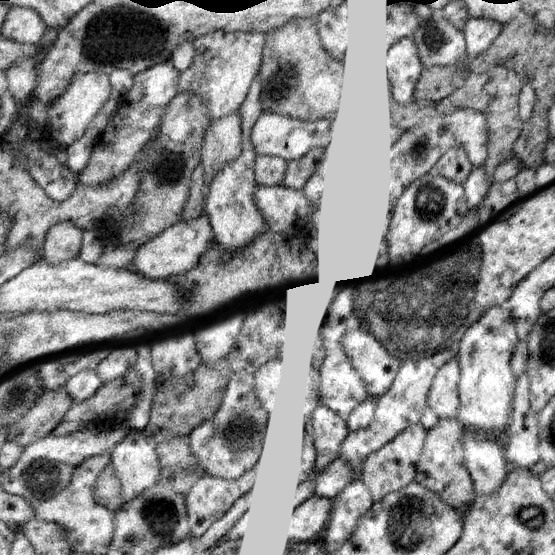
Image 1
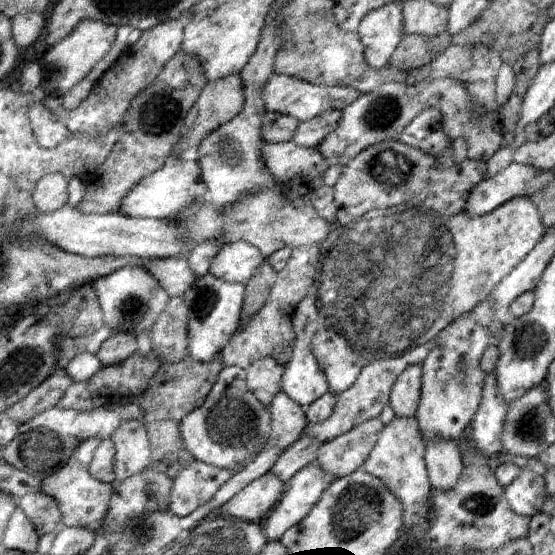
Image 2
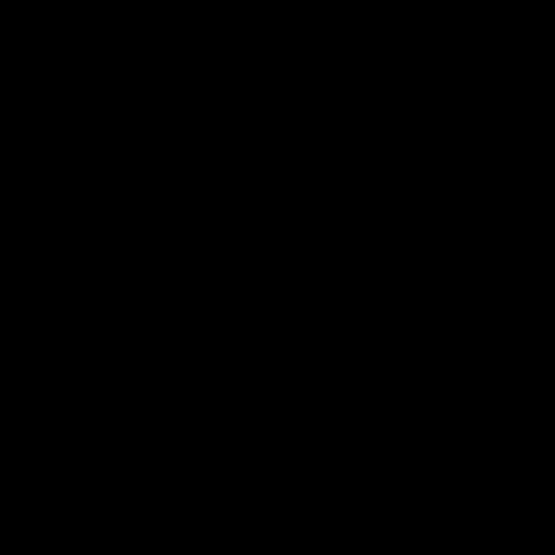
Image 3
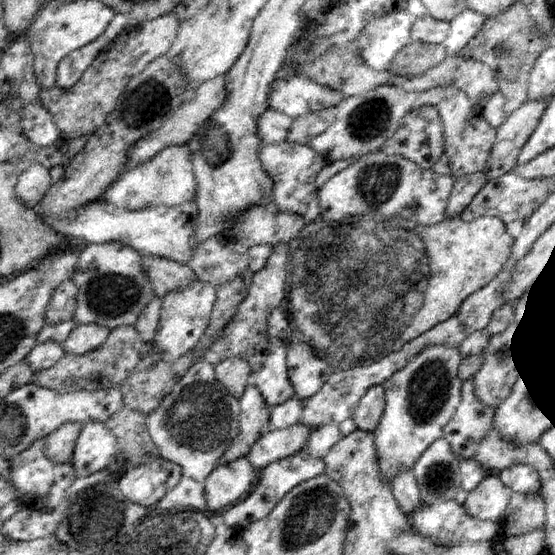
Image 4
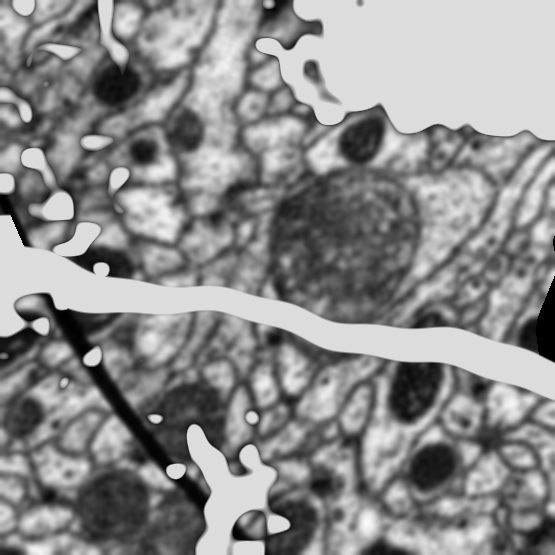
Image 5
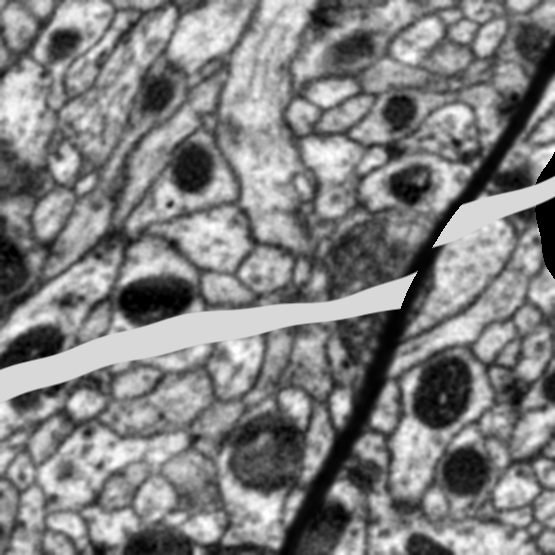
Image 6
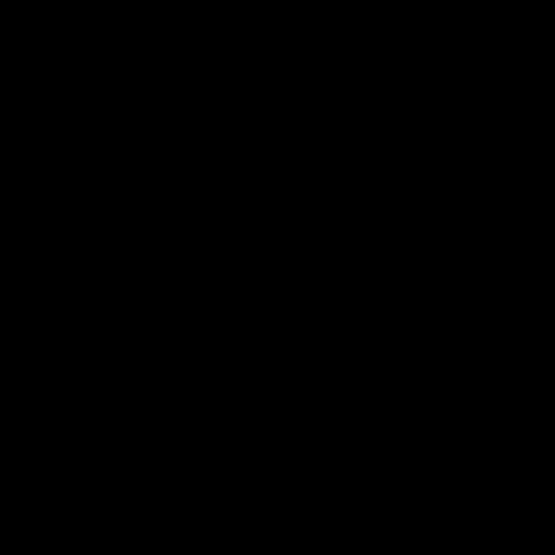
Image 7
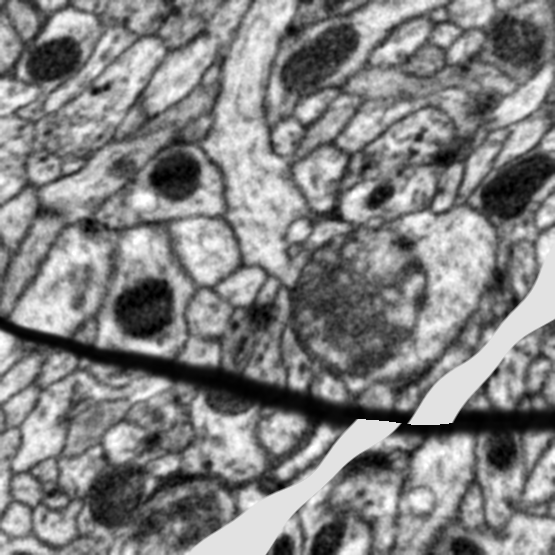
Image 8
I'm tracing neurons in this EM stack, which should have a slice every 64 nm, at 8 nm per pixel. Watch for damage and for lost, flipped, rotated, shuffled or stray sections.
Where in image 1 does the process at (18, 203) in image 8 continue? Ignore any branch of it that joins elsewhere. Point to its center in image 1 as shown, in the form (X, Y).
(61, 243)

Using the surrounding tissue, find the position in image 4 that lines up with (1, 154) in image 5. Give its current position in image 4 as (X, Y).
(24, 177)

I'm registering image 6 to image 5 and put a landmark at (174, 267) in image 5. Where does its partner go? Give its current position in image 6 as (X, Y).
(231, 295)

